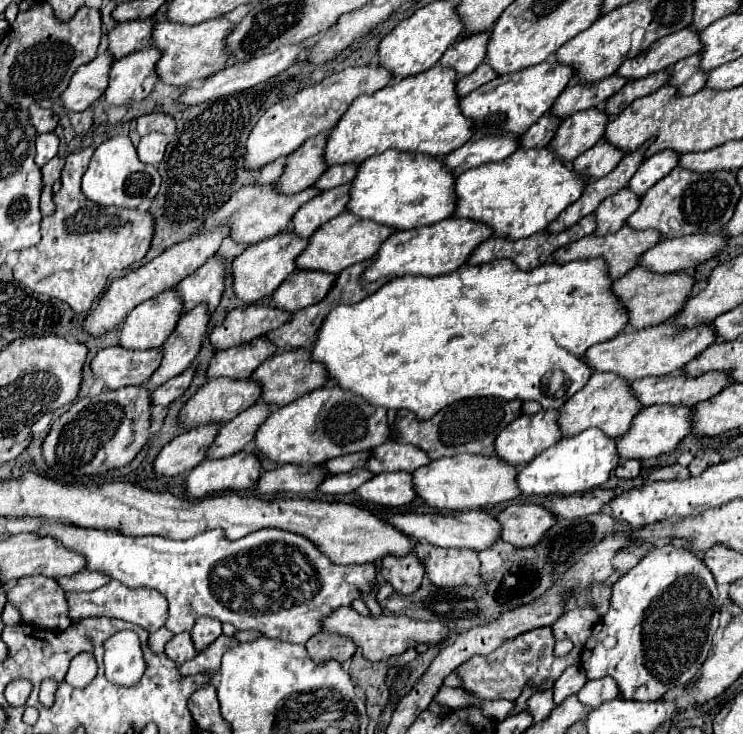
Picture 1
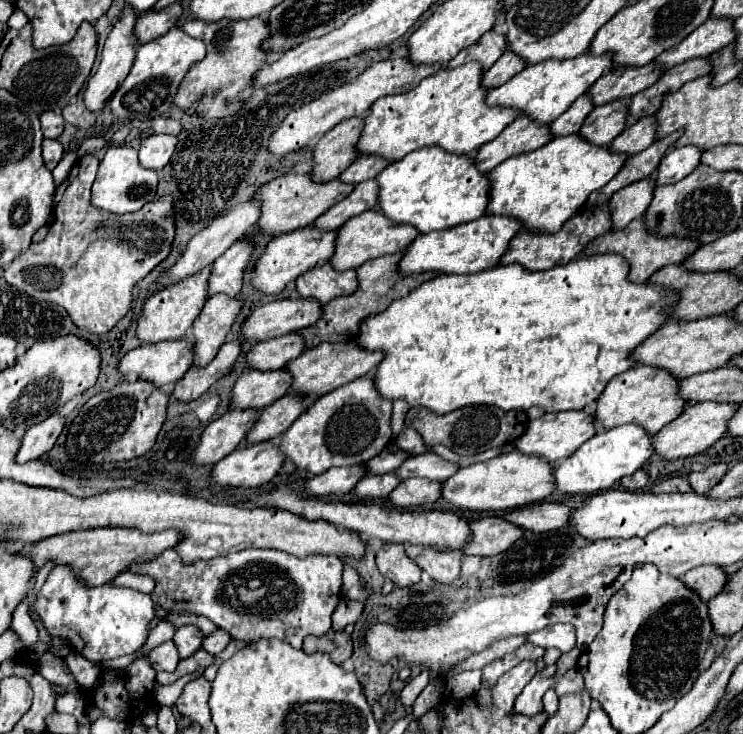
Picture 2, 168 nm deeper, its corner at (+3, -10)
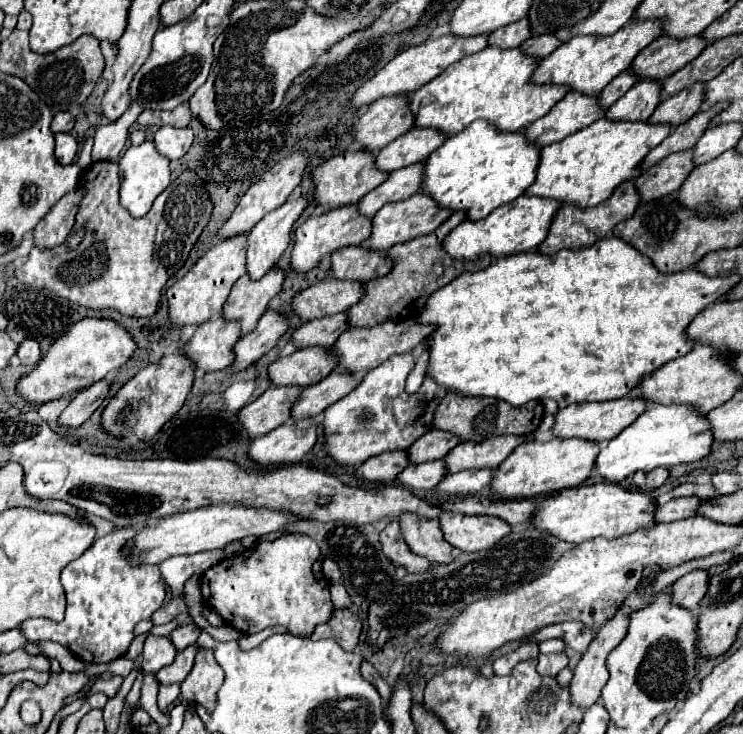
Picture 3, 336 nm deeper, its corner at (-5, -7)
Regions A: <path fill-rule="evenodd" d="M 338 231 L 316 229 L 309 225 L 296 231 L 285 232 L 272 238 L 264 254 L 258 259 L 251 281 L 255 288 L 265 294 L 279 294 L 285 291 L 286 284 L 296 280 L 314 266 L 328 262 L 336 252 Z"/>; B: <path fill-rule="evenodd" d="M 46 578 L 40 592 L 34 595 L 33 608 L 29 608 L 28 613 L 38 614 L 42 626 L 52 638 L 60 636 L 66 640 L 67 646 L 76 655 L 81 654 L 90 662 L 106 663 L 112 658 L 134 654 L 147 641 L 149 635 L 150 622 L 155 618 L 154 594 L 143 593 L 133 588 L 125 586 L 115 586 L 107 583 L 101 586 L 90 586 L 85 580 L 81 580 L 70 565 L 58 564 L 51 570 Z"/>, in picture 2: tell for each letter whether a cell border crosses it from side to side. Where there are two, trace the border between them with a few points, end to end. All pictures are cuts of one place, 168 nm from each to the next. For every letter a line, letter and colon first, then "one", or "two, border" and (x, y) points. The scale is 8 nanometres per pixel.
A: one
B: one

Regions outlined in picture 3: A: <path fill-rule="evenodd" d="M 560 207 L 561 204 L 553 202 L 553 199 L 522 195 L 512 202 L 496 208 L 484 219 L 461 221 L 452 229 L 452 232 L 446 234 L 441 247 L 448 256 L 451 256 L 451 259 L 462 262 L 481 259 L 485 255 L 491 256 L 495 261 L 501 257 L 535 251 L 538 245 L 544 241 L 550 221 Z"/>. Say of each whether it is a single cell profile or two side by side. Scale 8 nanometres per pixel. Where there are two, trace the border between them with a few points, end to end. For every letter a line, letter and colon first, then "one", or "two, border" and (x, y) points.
A: one

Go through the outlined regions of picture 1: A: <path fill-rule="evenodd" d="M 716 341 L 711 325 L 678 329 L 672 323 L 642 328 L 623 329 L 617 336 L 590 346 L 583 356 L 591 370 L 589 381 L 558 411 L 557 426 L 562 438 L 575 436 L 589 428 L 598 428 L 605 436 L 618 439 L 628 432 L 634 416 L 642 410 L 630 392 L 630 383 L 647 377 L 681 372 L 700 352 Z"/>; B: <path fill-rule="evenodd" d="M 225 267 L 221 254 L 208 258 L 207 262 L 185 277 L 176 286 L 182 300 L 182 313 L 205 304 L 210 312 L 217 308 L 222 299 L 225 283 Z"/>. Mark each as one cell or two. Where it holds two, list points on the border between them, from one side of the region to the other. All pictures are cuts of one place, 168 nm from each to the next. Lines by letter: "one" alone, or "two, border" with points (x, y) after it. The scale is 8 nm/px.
A: two, border (592, 373), (609, 372), (618, 375), (629, 383)
B: one

